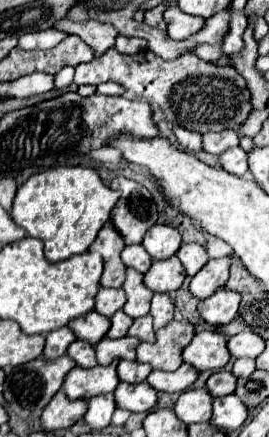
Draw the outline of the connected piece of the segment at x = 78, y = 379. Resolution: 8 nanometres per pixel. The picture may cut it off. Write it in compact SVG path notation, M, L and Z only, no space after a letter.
M117 362L109 364L109 366L95 366L95 368L79 368L75 366L61 390L71 398L71 400L89 400L97 394L105 394L105 392L113 392L115 386L119 384L119 378L117 378Z

